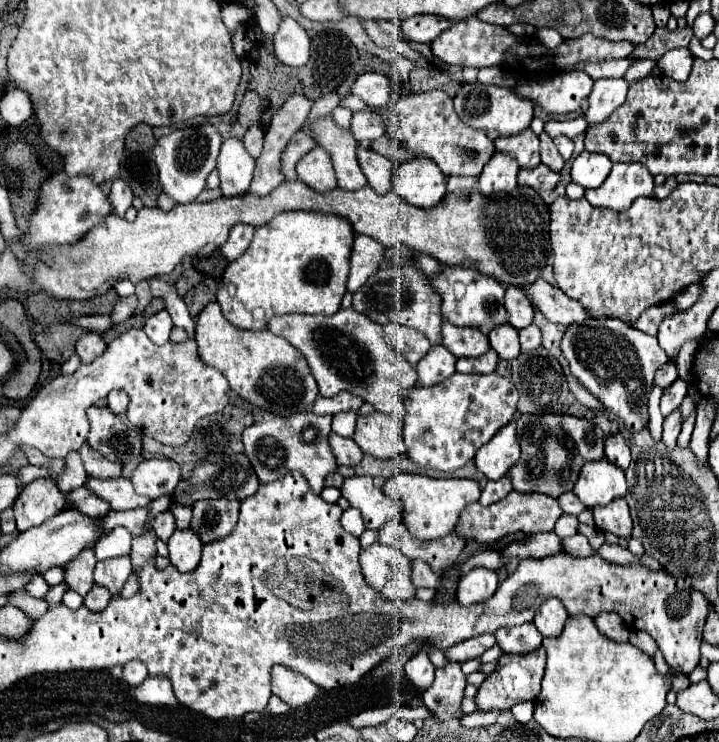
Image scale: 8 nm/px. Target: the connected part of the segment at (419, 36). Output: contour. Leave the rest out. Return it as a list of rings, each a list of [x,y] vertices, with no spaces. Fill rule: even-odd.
[[[410,17],[402,23],[404,33],[410,41],[416,43],[430,43],[442,31],[452,27],[452,21],[444,21],[444,17]]]

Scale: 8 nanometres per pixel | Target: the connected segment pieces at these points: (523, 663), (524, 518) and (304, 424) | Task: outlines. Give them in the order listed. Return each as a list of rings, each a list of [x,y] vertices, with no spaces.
[[[536,649],[534,653],[528,655],[502,655],[498,659],[498,669],[488,675],[488,679],[480,685],[476,701],[480,711],[488,709],[512,709],[512,705],[522,703],[522,701],[534,701],[540,693],[540,681],[544,675],[544,663],[546,663],[546,653],[544,649]]]
[[[512,491],[504,501],[498,501],[496,505],[482,507],[480,503],[468,505],[464,513],[460,513],[460,521],[456,523],[454,533],[460,535],[466,543],[482,543],[482,545],[494,545],[506,535],[514,535],[518,531],[522,533],[542,533],[542,531],[554,531],[556,519],[562,515],[562,509],[558,505],[558,499],[548,497],[544,493],[520,493]]]
[[[312,411],[298,413],[292,417],[280,417],[264,413],[264,417],[256,423],[252,423],[242,433],[242,441],[246,447],[246,455],[262,483],[276,481],[284,477],[286,473],[298,469],[306,475],[310,487],[314,493],[320,493],[324,489],[324,479],[328,473],[336,471],[336,459],[328,445],[332,417],[330,415],[316,415]]]

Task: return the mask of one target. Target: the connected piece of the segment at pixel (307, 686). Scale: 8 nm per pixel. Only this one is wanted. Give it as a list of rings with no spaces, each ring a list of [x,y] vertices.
[[[274,665],[272,669],[272,693],[278,695],[290,707],[302,707],[318,695],[320,687],[302,673],[288,669],[284,665]]]

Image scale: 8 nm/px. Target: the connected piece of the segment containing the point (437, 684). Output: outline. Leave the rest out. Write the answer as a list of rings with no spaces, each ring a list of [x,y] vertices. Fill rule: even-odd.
[[[452,663],[444,669],[436,669],[434,683],[424,691],[424,705],[426,709],[438,719],[460,719],[462,713],[462,699],[466,689],[466,675],[460,669],[460,663]]]

